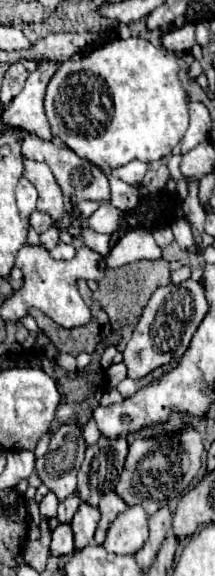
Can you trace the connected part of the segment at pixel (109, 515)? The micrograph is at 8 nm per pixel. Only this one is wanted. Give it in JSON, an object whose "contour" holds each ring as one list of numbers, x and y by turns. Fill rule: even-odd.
{"contour":[[110,491,110,493,106,493,106,495,100,499,98,509,100,509,100,515,102,515,102,517,100,517,100,523,98,523,94,541,96,541,98,545,102,545,104,539,106,539,106,531,108,531,110,523,112,523,122,511,126,511,128,505,126,505,114,491]]}

